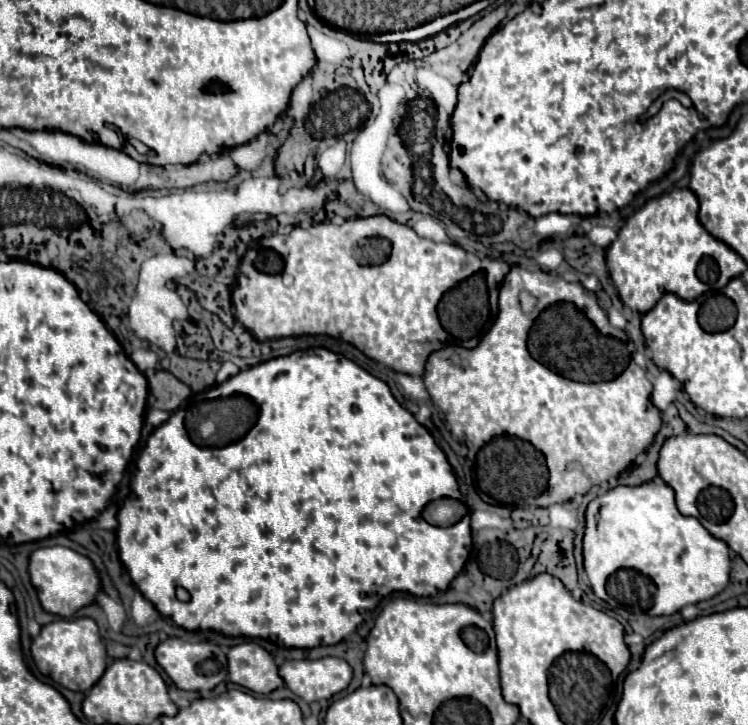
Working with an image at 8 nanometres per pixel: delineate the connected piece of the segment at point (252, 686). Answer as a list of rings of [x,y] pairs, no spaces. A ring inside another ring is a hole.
[[[255,642],[237,644],[229,650],[229,680],[257,694],[269,694],[285,682],[277,672],[273,656]]]

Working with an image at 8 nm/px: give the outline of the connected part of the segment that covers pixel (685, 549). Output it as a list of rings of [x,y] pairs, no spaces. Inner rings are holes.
[[[655,478],[637,488],[617,486],[595,498],[587,506],[587,530],[583,538],[585,572],[591,580],[595,596],[609,602],[613,608],[627,608],[651,616],[669,616],[687,604],[697,604],[719,594],[729,582],[731,558],[729,546],[713,538],[699,520],[683,516],[675,504],[675,492],[661,478]]]

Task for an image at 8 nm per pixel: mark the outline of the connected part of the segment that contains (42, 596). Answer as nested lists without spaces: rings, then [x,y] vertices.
[[[65,546],[35,550],[29,558],[29,576],[33,586],[37,588],[41,606],[47,612],[63,618],[71,618],[77,610],[93,604],[101,592],[101,578],[93,562],[87,556],[81,556]]]

